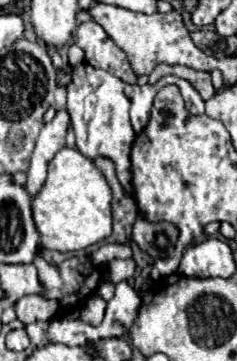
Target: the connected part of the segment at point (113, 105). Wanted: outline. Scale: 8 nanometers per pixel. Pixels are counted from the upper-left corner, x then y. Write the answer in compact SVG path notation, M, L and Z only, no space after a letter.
M86 62L78 66L64 66L62 72L72 74L72 82L68 84L68 112L72 118L72 128L76 132L76 148L86 158L110 158L116 166L118 180L128 194L132 194L132 172L130 172L130 150L136 138L128 108L130 102L124 96L124 82L110 72L94 68Z

